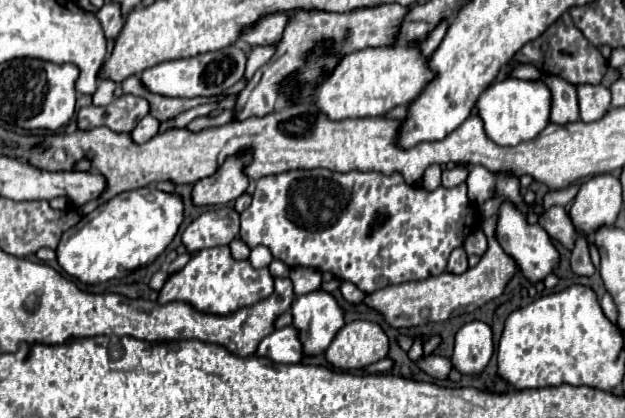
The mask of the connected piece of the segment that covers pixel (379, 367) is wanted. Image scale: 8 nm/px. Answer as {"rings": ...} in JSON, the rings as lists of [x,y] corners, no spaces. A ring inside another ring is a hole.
{"rings":[[[386,357],[379,362],[376,362],[372,364],[371,366],[368,366],[363,369],[365,373],[374,374],[374,373],[384,373],[384,372],[390,372],[394,366],[393,361]]]}

